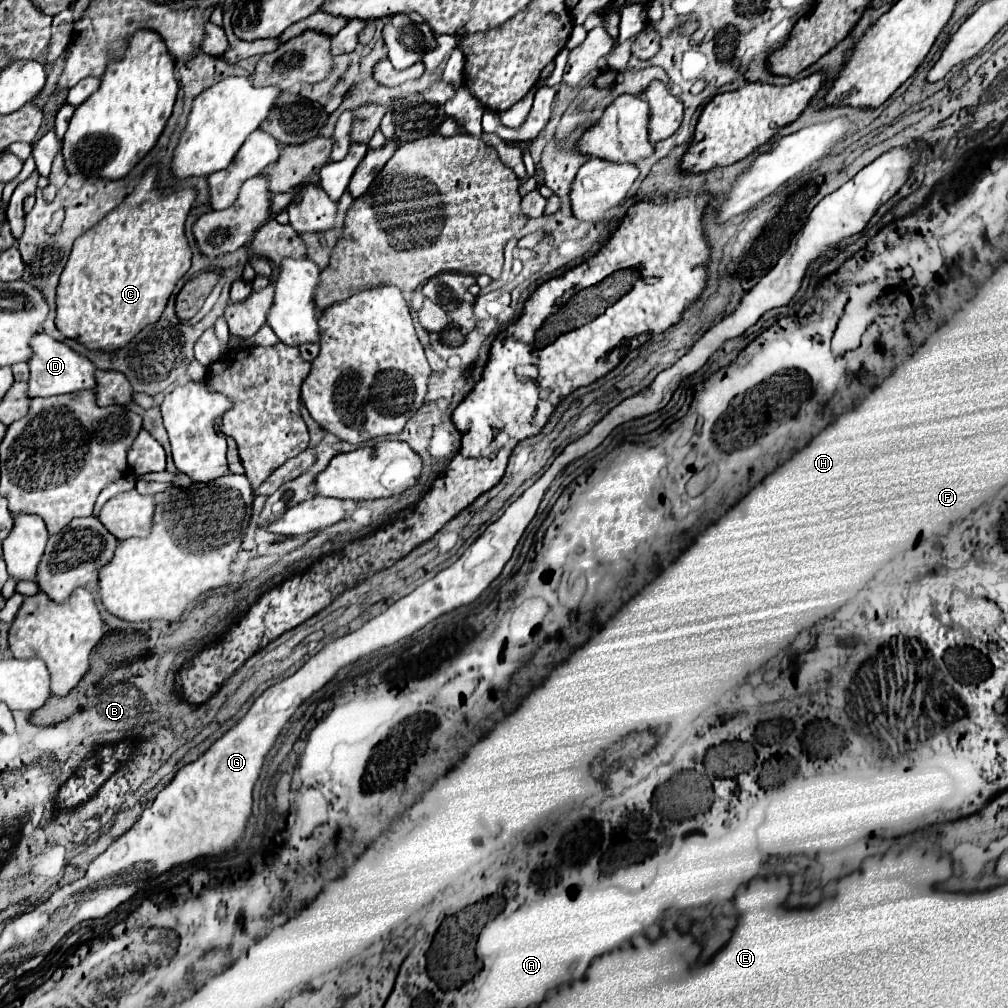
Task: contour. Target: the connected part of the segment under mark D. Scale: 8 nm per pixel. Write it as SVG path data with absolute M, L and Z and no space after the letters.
M37 334L31 340L33 358L29 360L29 396L57 396L67 392L79 392L79 390L93 390L97 386L95 380L95 364L69 348L65 342L59 342L47 334Z

